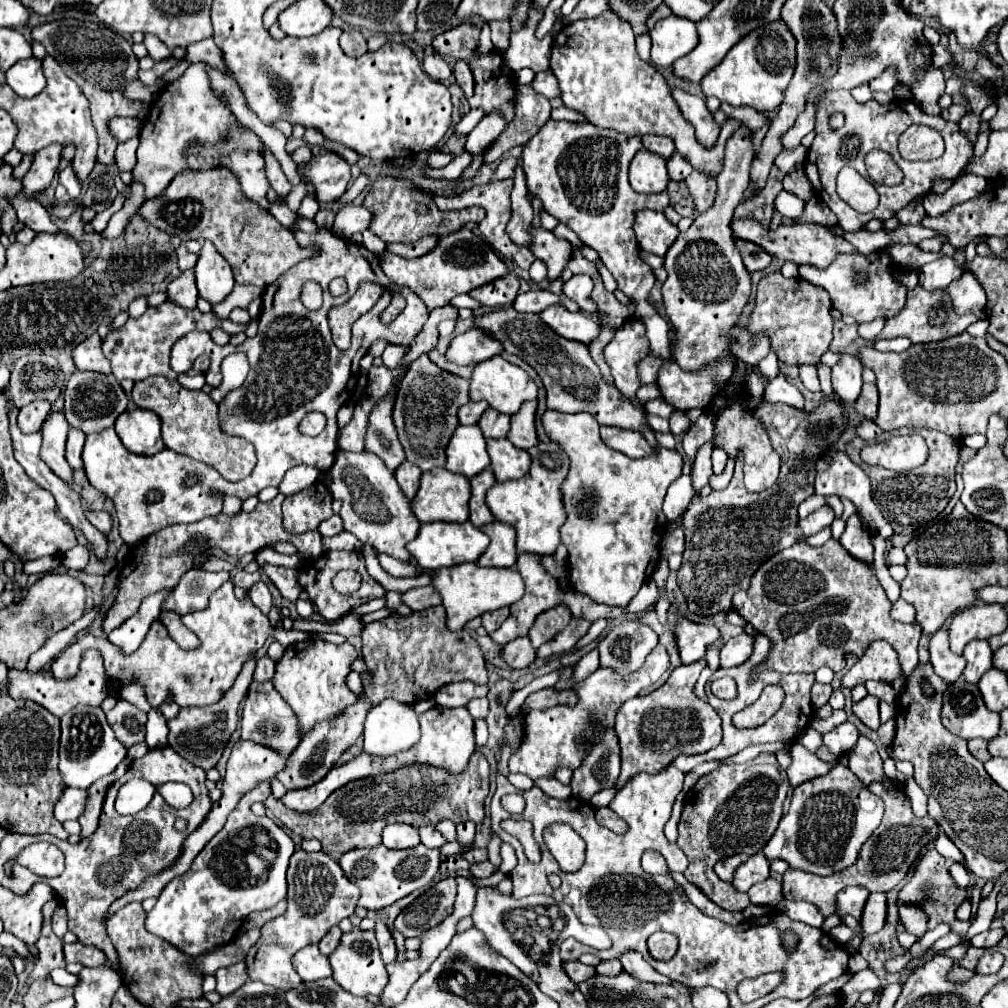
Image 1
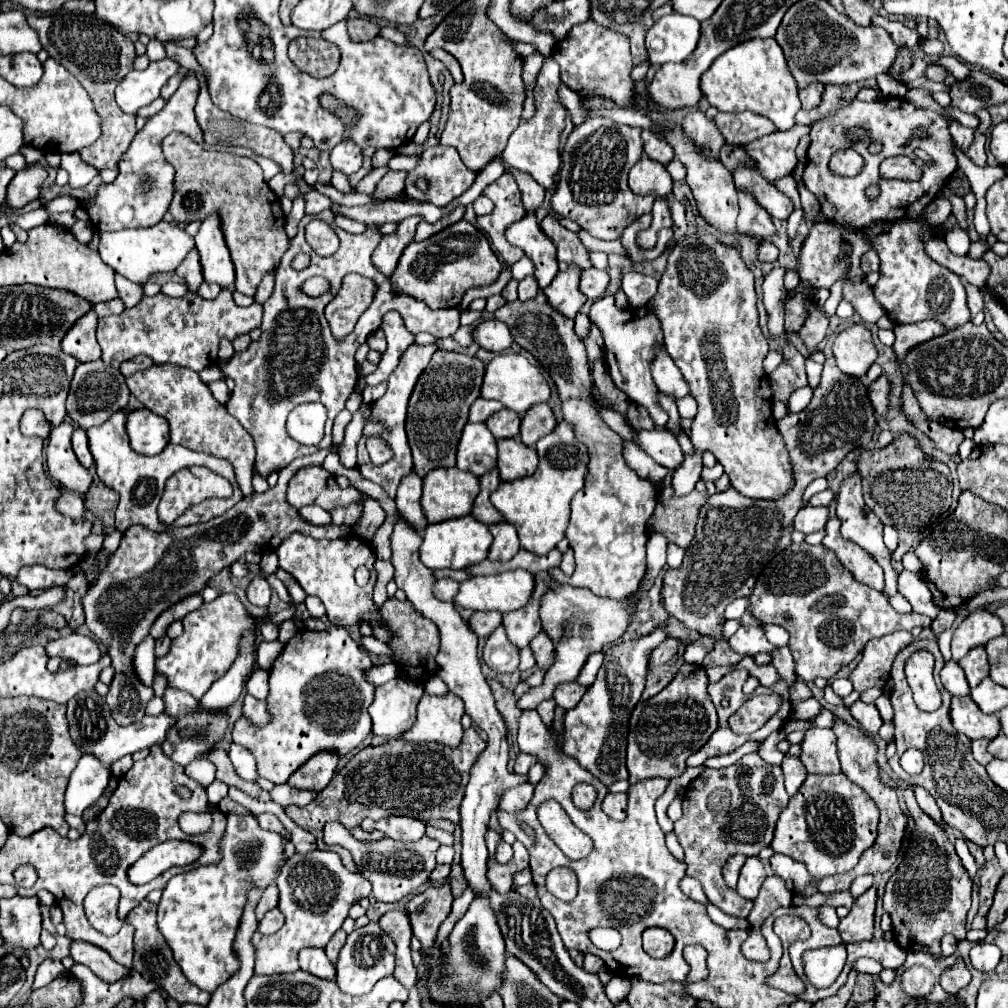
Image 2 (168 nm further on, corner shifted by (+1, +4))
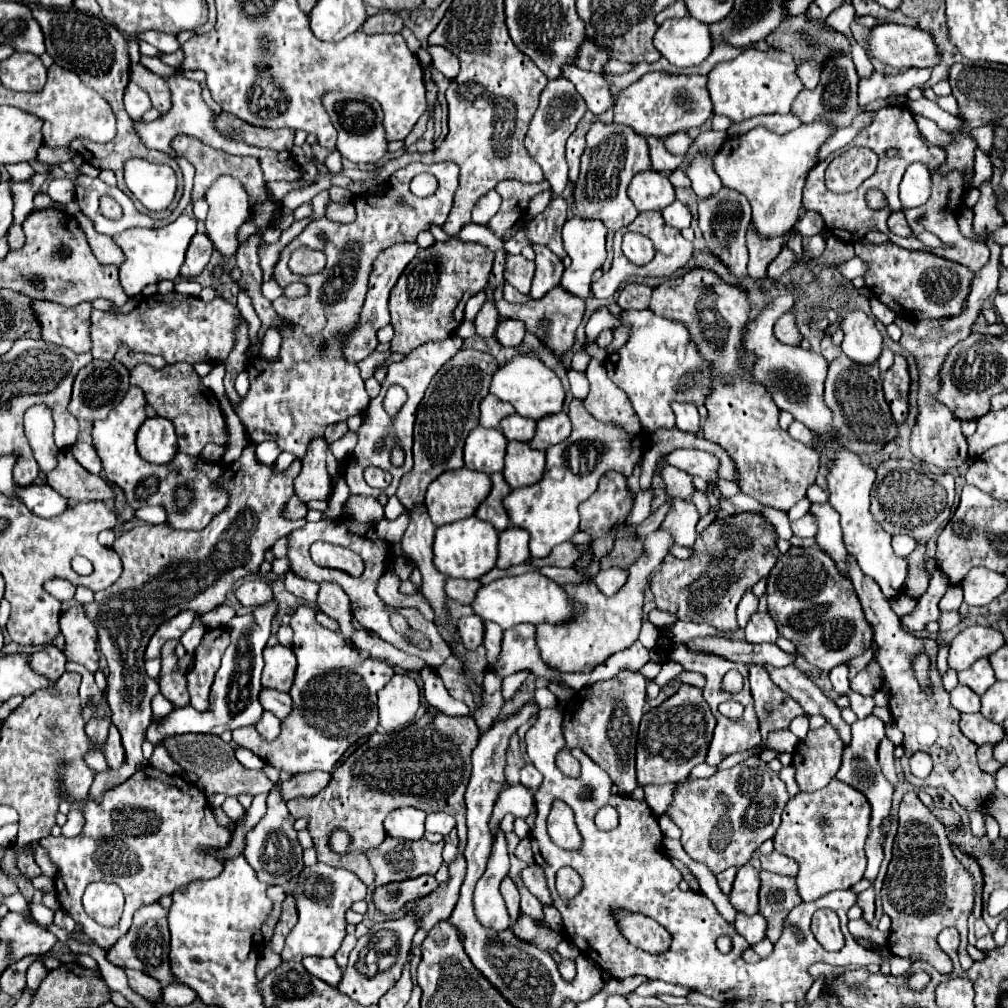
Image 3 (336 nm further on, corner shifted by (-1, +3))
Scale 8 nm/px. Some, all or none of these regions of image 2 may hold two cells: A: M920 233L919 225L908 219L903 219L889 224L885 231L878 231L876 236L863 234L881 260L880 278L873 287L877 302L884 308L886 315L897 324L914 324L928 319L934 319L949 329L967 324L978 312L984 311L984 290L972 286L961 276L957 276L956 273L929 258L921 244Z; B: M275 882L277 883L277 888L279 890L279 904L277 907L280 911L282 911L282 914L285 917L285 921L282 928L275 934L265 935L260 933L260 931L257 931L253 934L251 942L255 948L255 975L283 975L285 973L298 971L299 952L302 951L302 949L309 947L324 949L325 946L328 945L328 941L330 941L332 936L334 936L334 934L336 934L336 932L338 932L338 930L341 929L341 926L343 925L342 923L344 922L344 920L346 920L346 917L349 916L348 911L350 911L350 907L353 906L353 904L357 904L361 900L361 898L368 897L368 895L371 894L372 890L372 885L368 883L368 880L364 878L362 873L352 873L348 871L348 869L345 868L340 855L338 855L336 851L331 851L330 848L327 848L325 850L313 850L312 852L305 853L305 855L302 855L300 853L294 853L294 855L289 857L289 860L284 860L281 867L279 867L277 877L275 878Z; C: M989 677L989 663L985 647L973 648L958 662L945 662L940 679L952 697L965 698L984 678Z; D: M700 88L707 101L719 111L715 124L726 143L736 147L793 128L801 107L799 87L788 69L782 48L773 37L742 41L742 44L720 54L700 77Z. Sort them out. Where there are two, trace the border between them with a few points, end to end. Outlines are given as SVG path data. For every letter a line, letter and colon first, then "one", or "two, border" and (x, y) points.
A: two, border (961, 278), (959, 280), (965, 290), (970, 319)
B: one
C: two, border (958, 662), (957, 664), (963, 671), (967, 684), (971, 688)
D: two, border (719, 113), (749, 110), (767, 117), (779, 130)

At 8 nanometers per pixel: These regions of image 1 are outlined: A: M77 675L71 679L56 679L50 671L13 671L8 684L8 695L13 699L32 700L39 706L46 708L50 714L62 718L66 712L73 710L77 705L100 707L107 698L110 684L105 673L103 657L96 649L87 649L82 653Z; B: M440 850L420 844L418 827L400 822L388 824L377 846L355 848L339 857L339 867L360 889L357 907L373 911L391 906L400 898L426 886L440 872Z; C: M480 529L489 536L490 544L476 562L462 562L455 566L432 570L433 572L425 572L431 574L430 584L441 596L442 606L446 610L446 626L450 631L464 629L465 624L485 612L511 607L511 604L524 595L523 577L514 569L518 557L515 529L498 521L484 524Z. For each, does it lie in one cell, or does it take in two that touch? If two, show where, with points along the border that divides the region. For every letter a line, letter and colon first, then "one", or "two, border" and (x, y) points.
A: one
B: two, border (382, 844), (390, 848), (407, 848), (419, 844)
C: two, border (476, 562), (484, 566), (513, 567)

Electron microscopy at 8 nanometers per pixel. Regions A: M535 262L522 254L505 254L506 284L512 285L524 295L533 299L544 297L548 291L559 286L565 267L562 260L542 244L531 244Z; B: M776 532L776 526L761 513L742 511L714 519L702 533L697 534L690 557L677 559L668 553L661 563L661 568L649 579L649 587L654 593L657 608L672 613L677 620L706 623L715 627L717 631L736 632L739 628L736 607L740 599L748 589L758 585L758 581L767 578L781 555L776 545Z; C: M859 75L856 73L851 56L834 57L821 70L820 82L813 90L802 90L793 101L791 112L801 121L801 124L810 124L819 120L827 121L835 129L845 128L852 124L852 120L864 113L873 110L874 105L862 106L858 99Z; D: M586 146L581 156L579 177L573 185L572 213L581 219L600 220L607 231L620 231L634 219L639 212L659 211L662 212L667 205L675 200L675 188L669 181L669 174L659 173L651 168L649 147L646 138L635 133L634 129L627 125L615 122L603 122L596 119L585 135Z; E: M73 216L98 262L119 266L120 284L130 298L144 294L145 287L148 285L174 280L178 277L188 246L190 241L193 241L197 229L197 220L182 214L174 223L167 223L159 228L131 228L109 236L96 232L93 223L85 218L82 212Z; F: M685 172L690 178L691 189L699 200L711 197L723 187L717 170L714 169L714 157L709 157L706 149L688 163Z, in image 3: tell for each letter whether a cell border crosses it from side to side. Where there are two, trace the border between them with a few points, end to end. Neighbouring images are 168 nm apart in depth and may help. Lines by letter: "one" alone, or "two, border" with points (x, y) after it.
A: two, border (535, 262), (530, 284), (530, 296)
B: one
C: one
D: two, border (650, 168), (638, 172), (631, 179), (626, 189), (627, 196), (639, 211)
E: two, border (112, 236), (113, 242), (124, 256), (119, 265)
F: one

